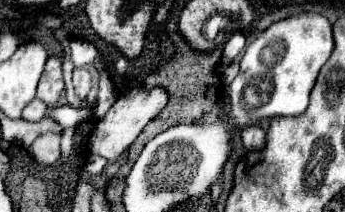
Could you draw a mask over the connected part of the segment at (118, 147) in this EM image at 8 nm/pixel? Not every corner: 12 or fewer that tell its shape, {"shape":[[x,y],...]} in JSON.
{"shape":[[136,87],[98,121],[90,151],[116,161],[166,107],[160,87]]}

